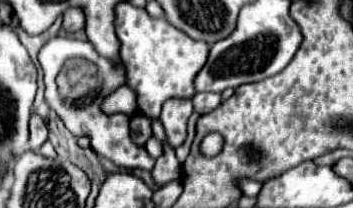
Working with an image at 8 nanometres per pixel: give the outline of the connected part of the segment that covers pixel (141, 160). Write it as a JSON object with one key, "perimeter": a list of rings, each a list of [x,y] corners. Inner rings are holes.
{"perimeter":[[[54,36],[40,50],[38,62],[44,70],[46,104],[52,110],[56,110],[56,114],[60,116],[64,126],[74,136],[88,136],[92,150],[96,154],[112,160],[116,166],[130,168],[130,170],[134,170],[134,168],[152,170],[154,168],[156,160],[150,158],[150,154],[146,152],[144,146],[134,144],[130,138],[130,116],[126,116],[126,114],[108,116],[100,108],[102,100],[98,100],[98,98],[108,96],[110,92],[114,92],[126,84],[122,60],[114,62],[114,60],[100,56],[88,40],[76,40],[70,36]],[[92,96],[96,96],[96,100],[82,100],[82,98],[92,98]]]}

